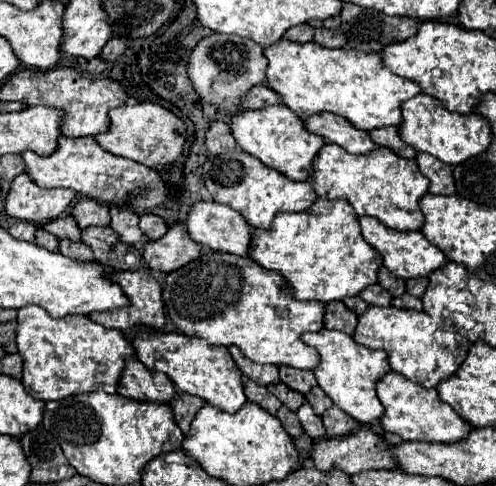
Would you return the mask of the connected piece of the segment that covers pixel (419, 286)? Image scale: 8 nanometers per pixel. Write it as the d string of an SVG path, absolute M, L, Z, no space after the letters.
M417 277L417 279L409 279L407 281L407 293L409 295L415 295L415 297L421 297L427 289L427 283L429 279L427 277Z

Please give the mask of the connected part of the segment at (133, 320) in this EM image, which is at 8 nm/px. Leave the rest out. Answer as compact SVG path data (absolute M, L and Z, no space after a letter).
M113 271L111 279L123 285L125 295L129 295L131 305L125 309L93 313L93 321L103 327L127 329L133 325L149 325L155 329L165 327L165 311L161 299L161 285L151 277L149 271Z

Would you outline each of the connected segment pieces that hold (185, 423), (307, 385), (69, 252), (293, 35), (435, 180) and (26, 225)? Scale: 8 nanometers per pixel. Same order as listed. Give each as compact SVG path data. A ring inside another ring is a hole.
M183 393L181 397L179 395L175 397L171 407L173 407L173 413L175 413L175 421L177 421L177 425L181 427L183 433L189 431L189 425L193 421L193 417L197 415L197 409L201 409L203 405L205 405L205 401L199 399L199 397L193 397L193 395Z
M279 367L279 373L281 373L281 381L285 385L289 385L293 391L299 391L303 395L309 393L309 389L313 389L317 385L313 371L303 371L303 369L295 369L295 367Z
M61 239L59 251L61 251L65 257L71 257L71 259L81 259L81 261L93 259L93 253L91 253L89 245L85 245L85 243L73 243L73 241Z
M307 23L295 25L293 29L289 29L289 31L285 33L285 37L287 37L289 41L295 41L295 43L307 43L307 41L313 39L313 27L307 25Z
M417 153L415 161L417 161L421 173L431 181L431 185L429 185L431 193L435 193L435 195L455 195L457 193L453 169L447 163L435 159L429 153Z
M17 221L9 227L9 233L15 237L15 239L21 239L21 241L33 241L35 239L35 231L37 227L29 221Z

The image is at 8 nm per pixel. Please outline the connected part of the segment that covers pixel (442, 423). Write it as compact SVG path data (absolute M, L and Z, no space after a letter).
M389 371L385 379L379 381L377 395L385 407L385 413L381 417L381 425L389 433L397 433L405 441L431 441L431 443L459 443L463 441L471 431L473 425L467 425L453 409L439 399L437 389L425 389L401 373Z

